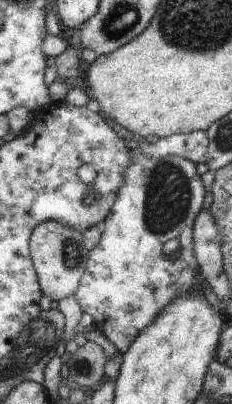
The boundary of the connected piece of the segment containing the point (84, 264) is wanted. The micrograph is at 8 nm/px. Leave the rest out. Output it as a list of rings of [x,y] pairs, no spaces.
[[[49,221],[35,229],[31,251],[44,293],[50,297],[53,304],[57,305],[60,300],[76,297],[91,258],[86,234],[70,225],[66,227],[66,224]]]

